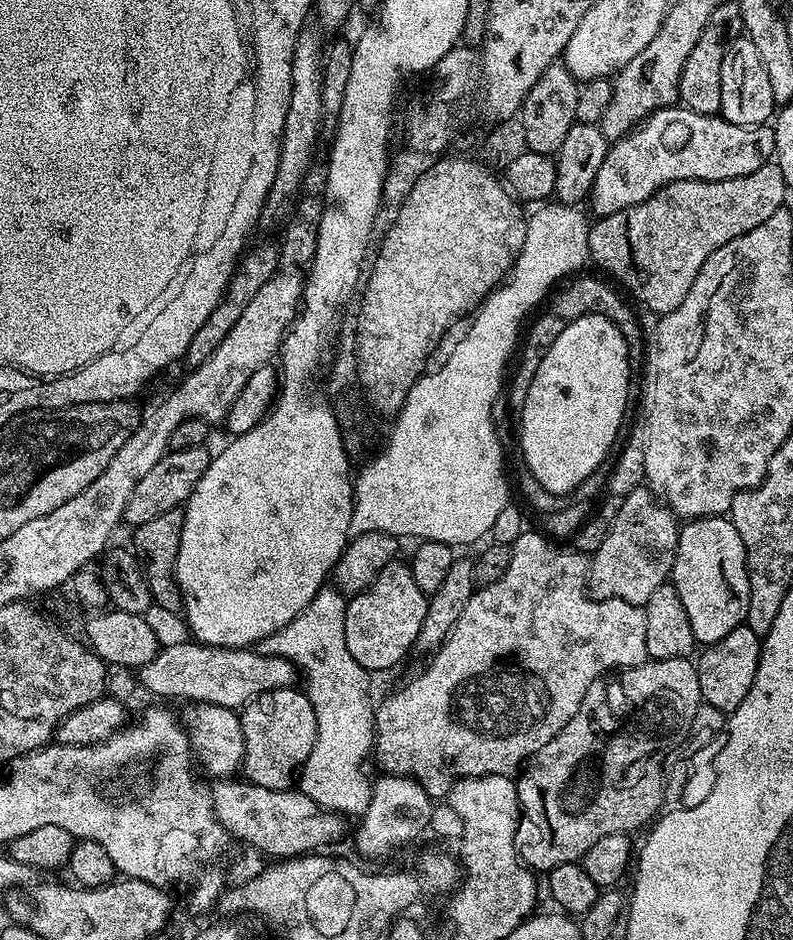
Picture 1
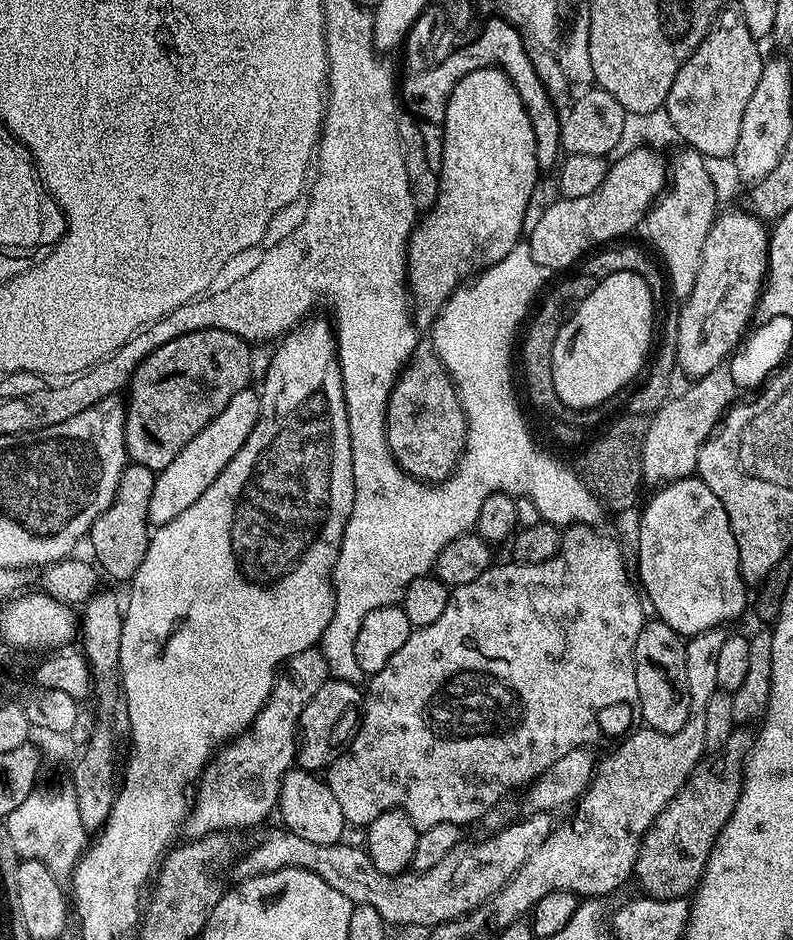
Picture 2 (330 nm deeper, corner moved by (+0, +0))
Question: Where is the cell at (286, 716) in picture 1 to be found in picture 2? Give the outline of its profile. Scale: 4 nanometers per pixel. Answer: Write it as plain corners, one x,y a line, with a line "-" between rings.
335,678
328,679
322,690
318,690
318,694
314,694
310,702
306,702
306,710
302,710
296,764
305,772
313,774
327,769
328,765
333,764
343,754
348,743
352,741
361,715
361,689
350,682
342,682

